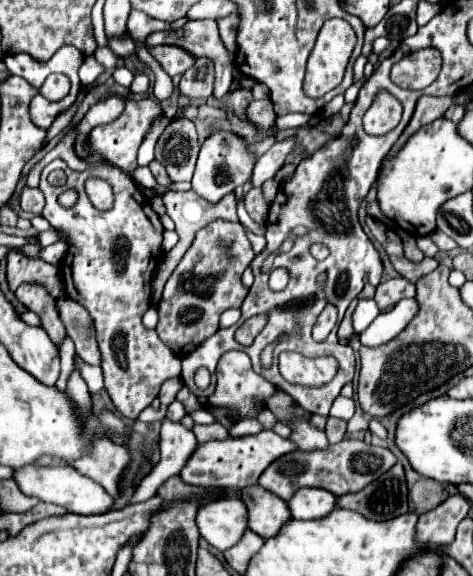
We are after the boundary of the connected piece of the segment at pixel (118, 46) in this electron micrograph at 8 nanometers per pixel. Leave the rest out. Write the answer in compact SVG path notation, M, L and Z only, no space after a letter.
M125 31L119 37L107 37L107 43L123 59L127 59L131 55L137 55L137 45L135 45L135 41L133 41L133 37L131 37L129 31Z

